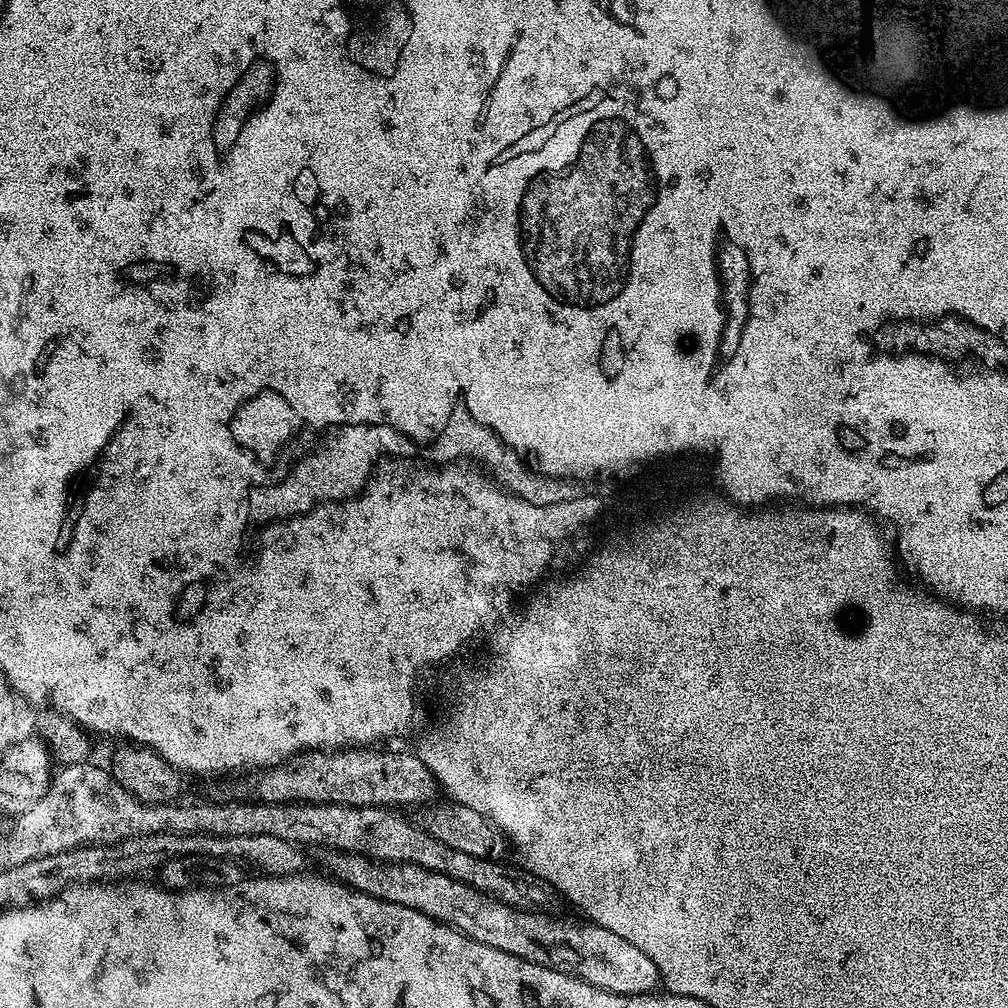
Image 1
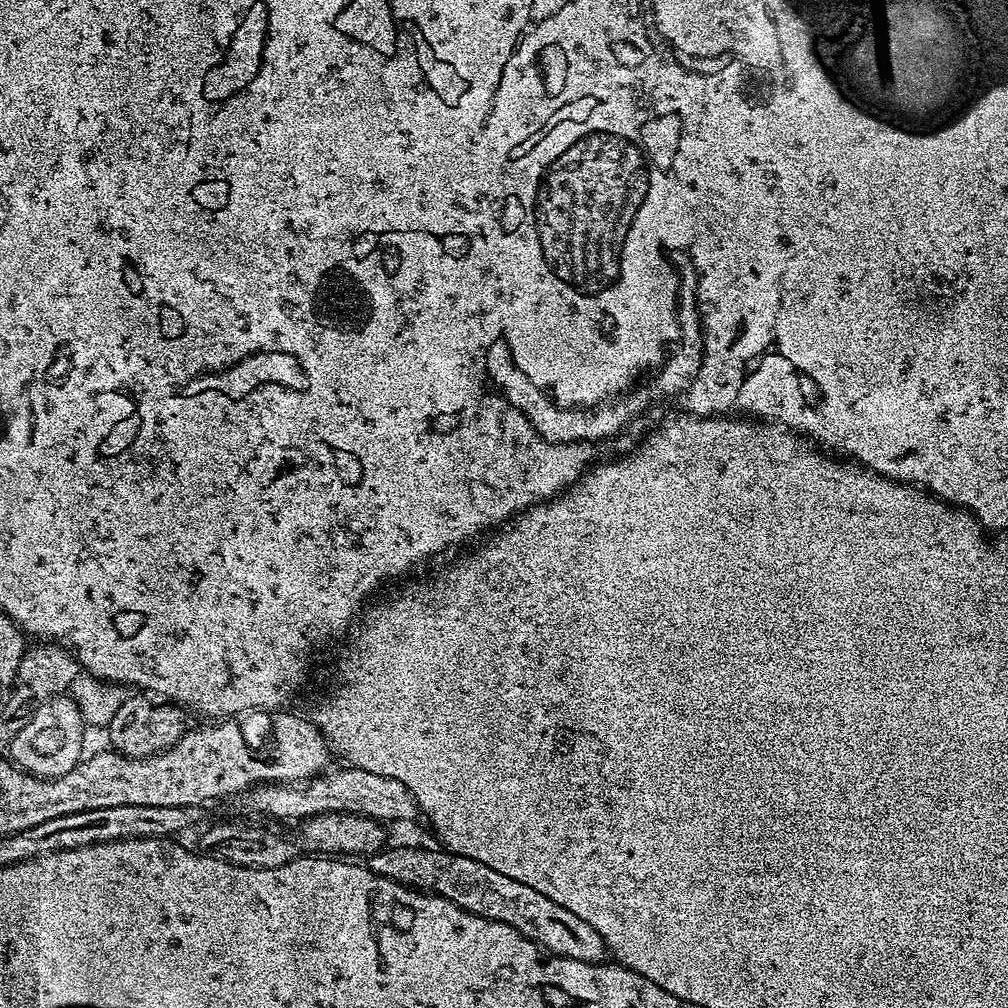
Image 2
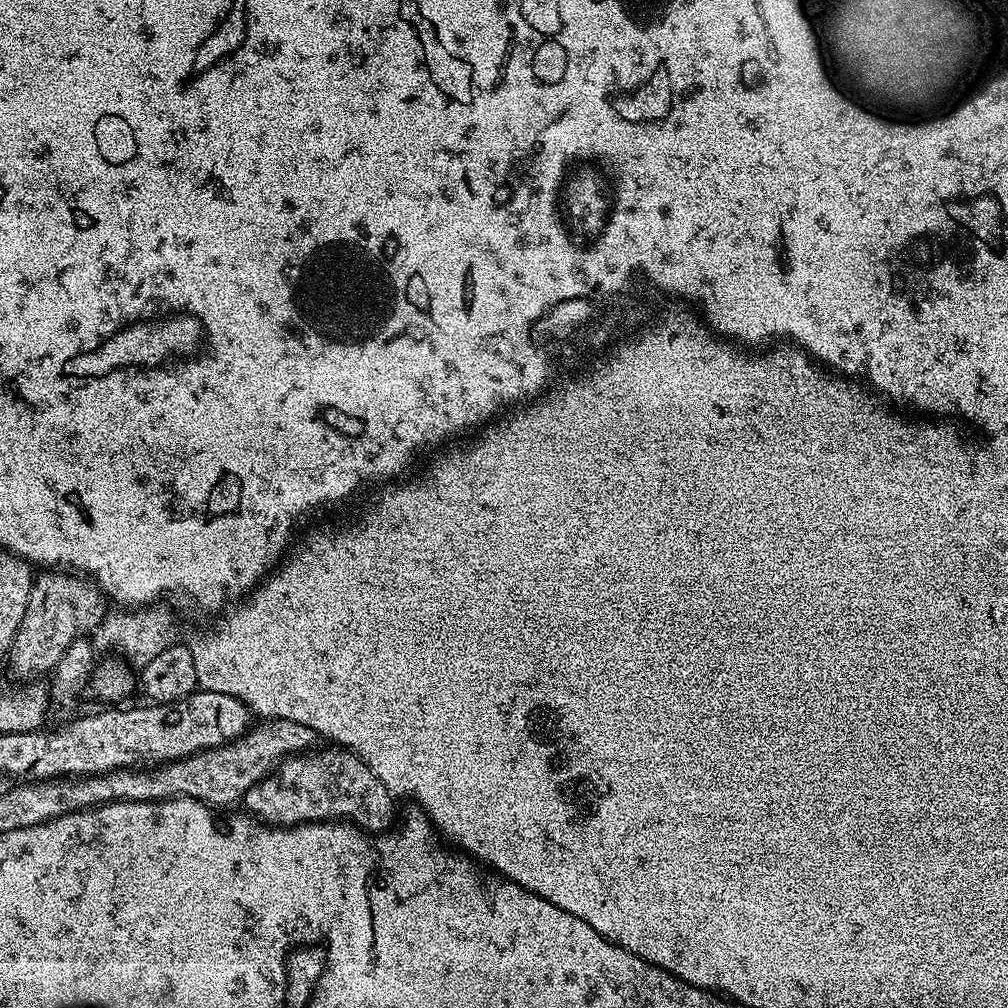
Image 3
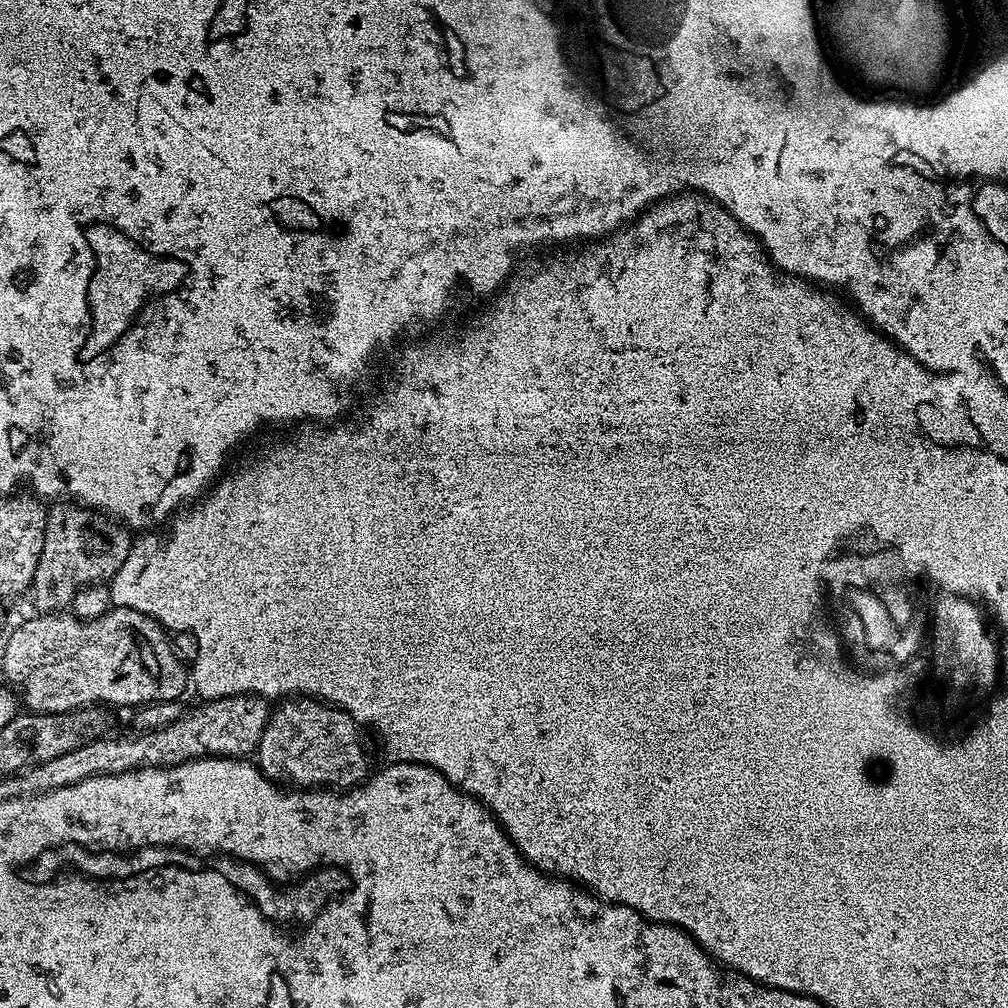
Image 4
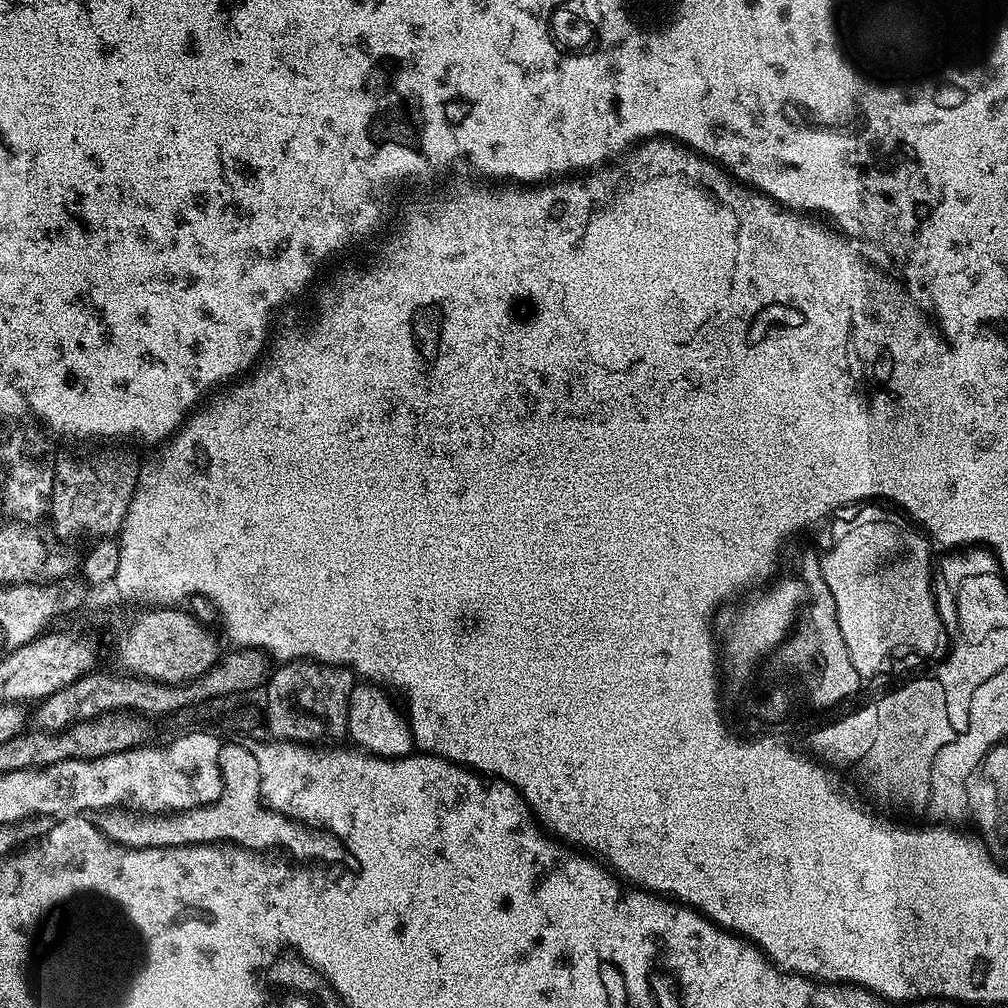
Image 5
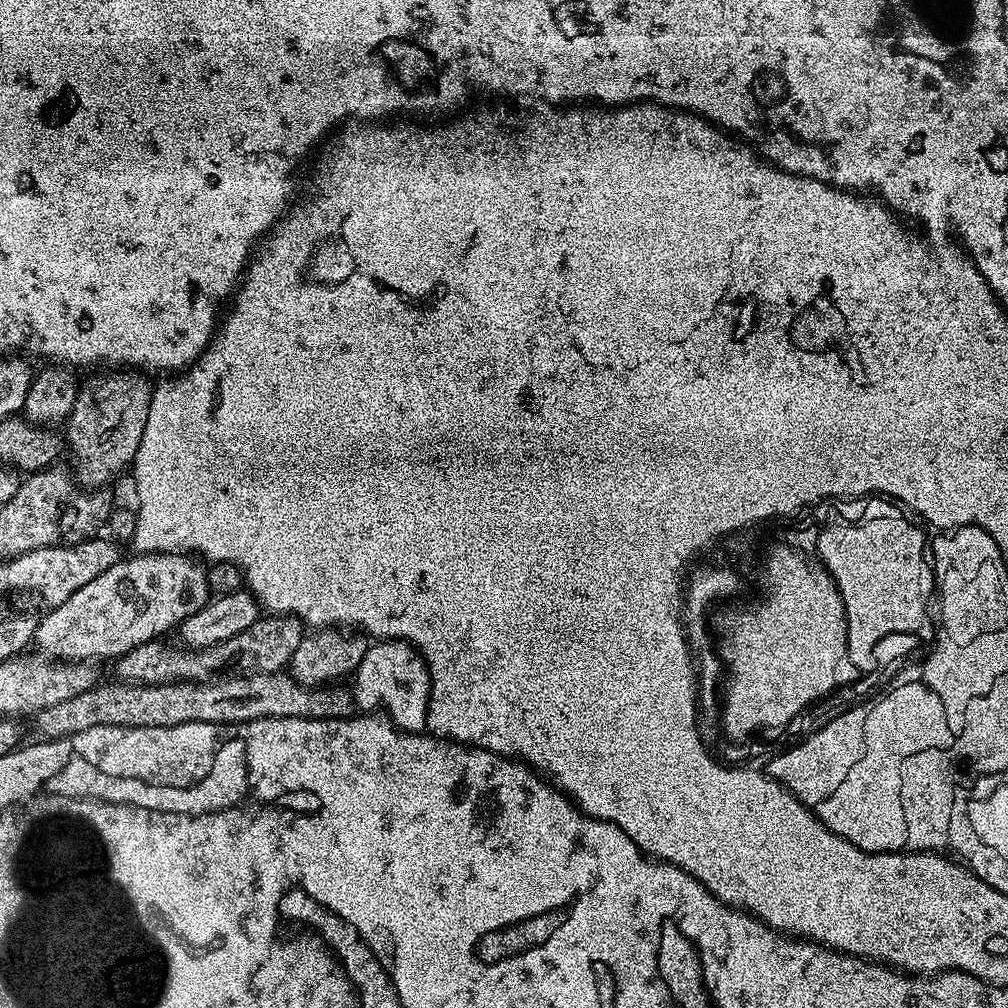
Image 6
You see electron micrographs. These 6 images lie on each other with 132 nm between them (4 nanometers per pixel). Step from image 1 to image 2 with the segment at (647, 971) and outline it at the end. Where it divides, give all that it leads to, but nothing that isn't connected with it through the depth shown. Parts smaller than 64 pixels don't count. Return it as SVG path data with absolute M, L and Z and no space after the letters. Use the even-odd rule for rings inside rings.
M404 844L401 848L386 846L380 852L367 857L367 867L379 876L398 880L417 890L427 890L437 896L446 896L453 900L459 908L485 916L488 920L501 920L512 924L519 932L523 932L529 940L535 940L541 949L550 951L560 958L600 958L606 952L604 940L590 926L590 922L582 922L578 914L566 910L566 906L558 906L546 894L534 890L534 886L526 886L526 882L518 882L514 878L506 878L506 874L498 874L498 870L490 870L482 862L474 858L466 858L457 852L449 852L443 847L415 848L412 844Z

